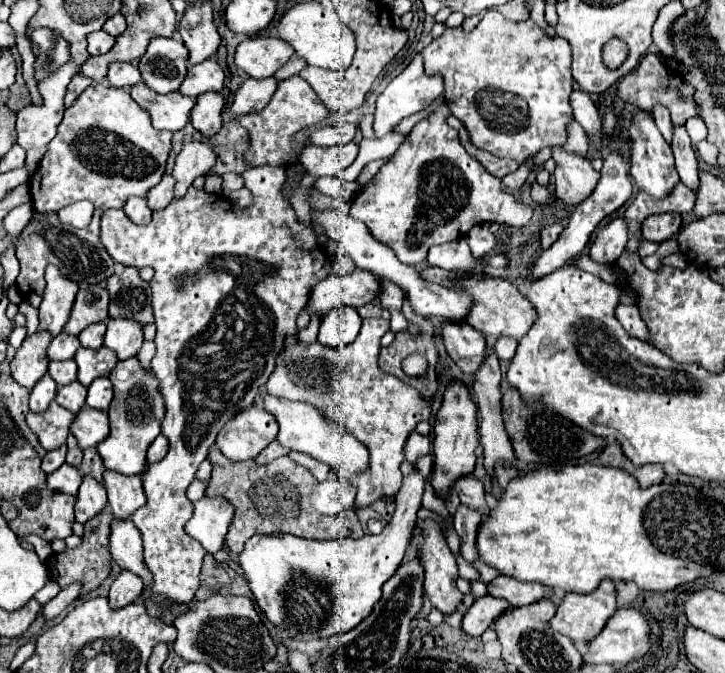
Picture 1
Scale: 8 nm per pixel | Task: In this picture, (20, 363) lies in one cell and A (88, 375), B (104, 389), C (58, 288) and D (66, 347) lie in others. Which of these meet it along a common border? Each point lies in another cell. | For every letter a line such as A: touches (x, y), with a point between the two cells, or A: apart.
A: apart
B: apart
C: touches (46, 332)
D: touches (47, 348)

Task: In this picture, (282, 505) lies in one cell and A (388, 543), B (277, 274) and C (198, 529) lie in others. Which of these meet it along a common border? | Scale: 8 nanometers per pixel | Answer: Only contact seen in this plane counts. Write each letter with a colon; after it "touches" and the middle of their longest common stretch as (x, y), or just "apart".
A: touches (299, 537)
B: touches (209, 450)
C: touches (231, 518)

